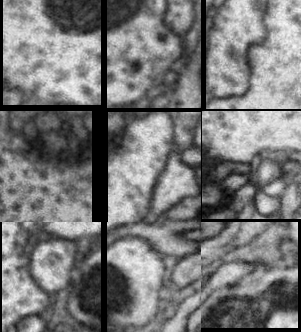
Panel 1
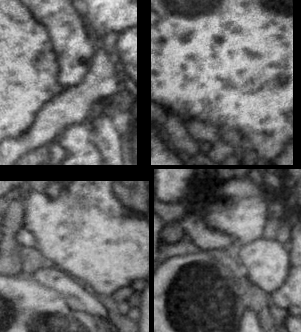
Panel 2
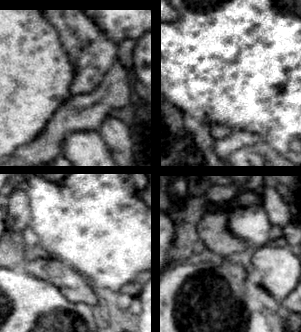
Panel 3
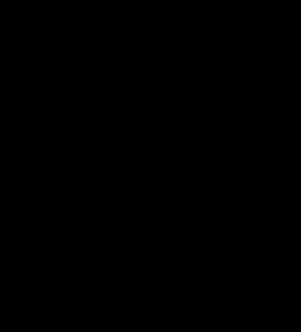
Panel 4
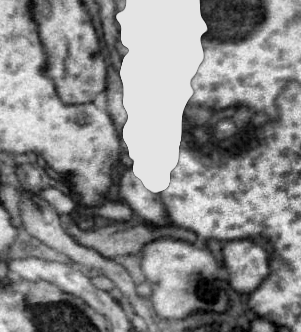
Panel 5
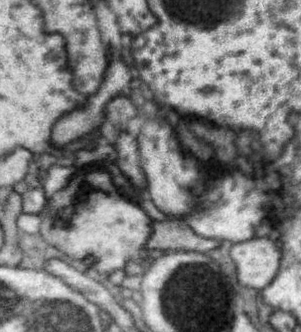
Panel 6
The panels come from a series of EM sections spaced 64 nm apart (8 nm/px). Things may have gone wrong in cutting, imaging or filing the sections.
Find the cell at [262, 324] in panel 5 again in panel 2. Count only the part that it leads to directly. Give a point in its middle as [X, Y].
[297, 327]

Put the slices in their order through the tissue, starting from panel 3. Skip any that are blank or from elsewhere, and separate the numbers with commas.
3, 2, 6, 1, 5

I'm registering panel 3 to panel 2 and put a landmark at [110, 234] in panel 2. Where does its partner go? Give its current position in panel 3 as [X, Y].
[112, 228]

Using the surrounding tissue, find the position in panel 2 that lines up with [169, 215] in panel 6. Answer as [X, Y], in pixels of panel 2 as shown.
[174, 211]

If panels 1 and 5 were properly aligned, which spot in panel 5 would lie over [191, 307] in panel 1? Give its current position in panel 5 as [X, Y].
[115, 307]

